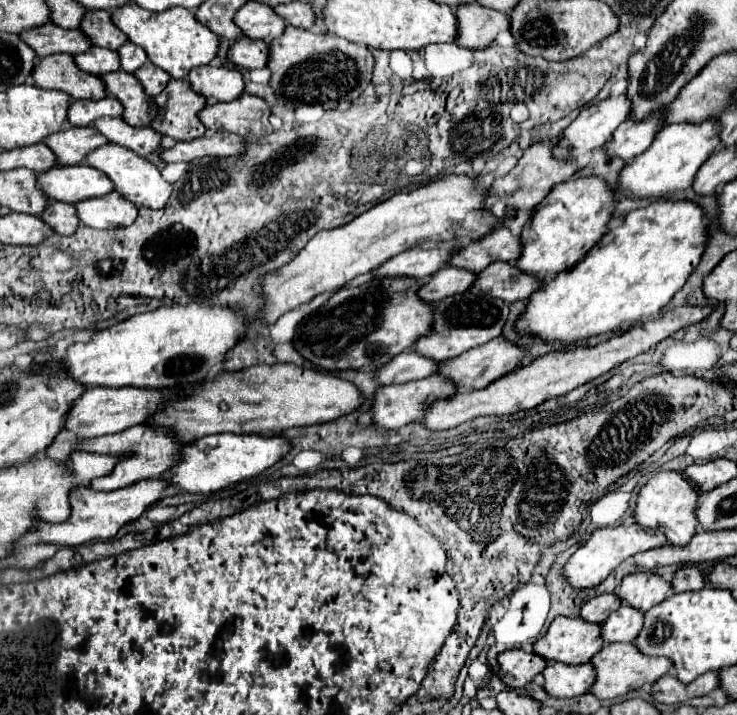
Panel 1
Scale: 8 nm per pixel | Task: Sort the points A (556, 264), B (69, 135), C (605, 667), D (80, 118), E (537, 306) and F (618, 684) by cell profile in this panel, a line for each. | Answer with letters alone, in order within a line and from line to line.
A
B
C F
D
E

